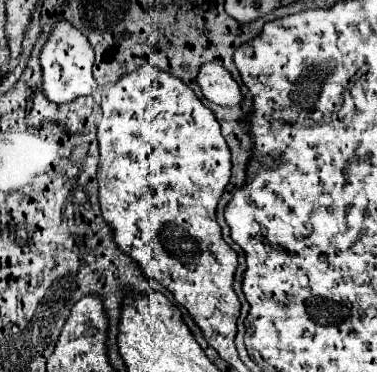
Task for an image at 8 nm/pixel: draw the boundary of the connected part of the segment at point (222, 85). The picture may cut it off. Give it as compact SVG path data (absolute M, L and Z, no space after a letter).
M207 62L201 66L197 74L197 84L203 96L213 104L235 106L243 100L239 84L223 66L215 66L215 62Z

